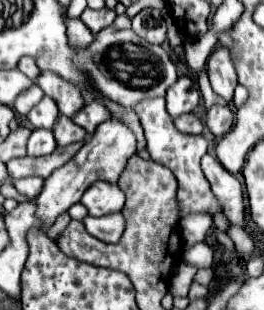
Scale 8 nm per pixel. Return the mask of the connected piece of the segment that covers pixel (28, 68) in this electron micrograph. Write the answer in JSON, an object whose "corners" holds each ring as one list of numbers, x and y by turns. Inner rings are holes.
{"corners":[[31,57,21,59,17,67,19,67,19,71,21,71,21,73,25,73,25,75,27,75,31,81,35,81,35,79,39,77,39,73,41,73,41,71,39,71,39,67,35,65,35,61,33,61]]}

